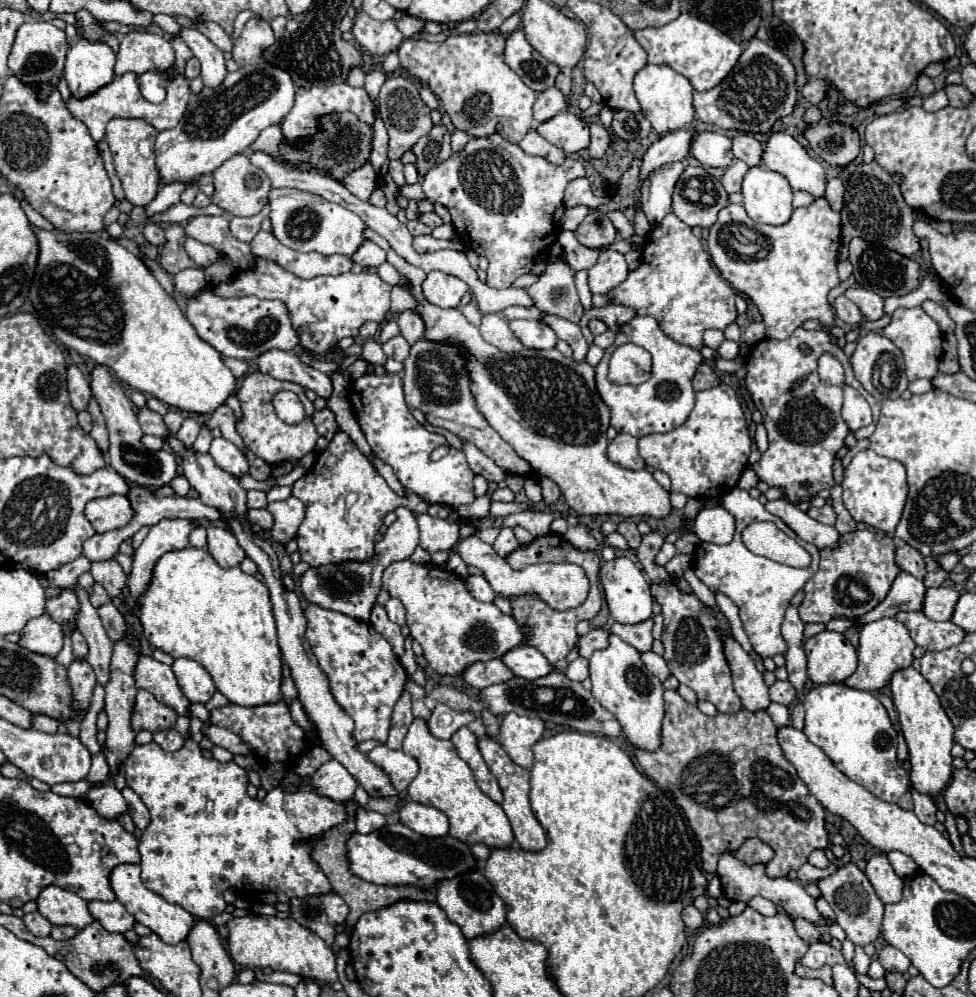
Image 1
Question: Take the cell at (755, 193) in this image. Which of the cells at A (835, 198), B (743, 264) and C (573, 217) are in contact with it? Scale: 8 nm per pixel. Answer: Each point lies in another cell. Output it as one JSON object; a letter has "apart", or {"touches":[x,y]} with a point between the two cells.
{"A":"apart","B":{"touches":[765,223]},"C":"apart"}

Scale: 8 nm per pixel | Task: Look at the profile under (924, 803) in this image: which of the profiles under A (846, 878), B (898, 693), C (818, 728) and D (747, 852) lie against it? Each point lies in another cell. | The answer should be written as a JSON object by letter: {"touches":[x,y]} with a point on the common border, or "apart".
{"A":"apart","B":{"touches":[921,792]},"C":{"touches":[912,799]},"D":"apart"}

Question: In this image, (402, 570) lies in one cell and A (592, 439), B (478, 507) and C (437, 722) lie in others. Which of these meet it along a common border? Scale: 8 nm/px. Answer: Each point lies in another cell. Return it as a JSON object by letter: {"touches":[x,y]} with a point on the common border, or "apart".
{"A":"apart","B":"apart","C":"apart"}

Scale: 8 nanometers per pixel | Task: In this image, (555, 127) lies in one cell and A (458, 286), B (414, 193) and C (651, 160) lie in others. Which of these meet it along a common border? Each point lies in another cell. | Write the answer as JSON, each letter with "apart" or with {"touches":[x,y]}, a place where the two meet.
{"A":"apart","B":"apart","C":"apart"}

